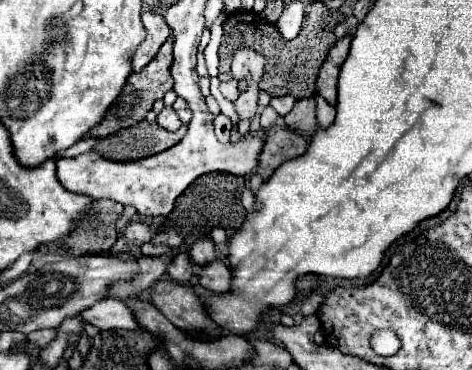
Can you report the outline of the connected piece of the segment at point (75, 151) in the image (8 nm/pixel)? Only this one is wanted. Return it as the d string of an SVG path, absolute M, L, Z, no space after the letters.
M82 139L82 141L78 141L74 147L70 147L68 151L62 149L62 153L58 153L58 159L60 159L60 157L74 157L74 155L80 155L80 153L84 153L84 151L90 151L96 143L98 143L98 139Z

